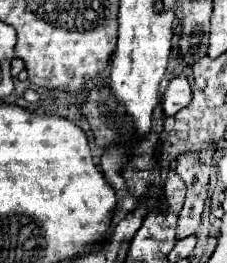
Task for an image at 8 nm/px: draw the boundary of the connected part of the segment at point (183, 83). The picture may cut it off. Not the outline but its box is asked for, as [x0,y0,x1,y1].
[163,76,191,116]

